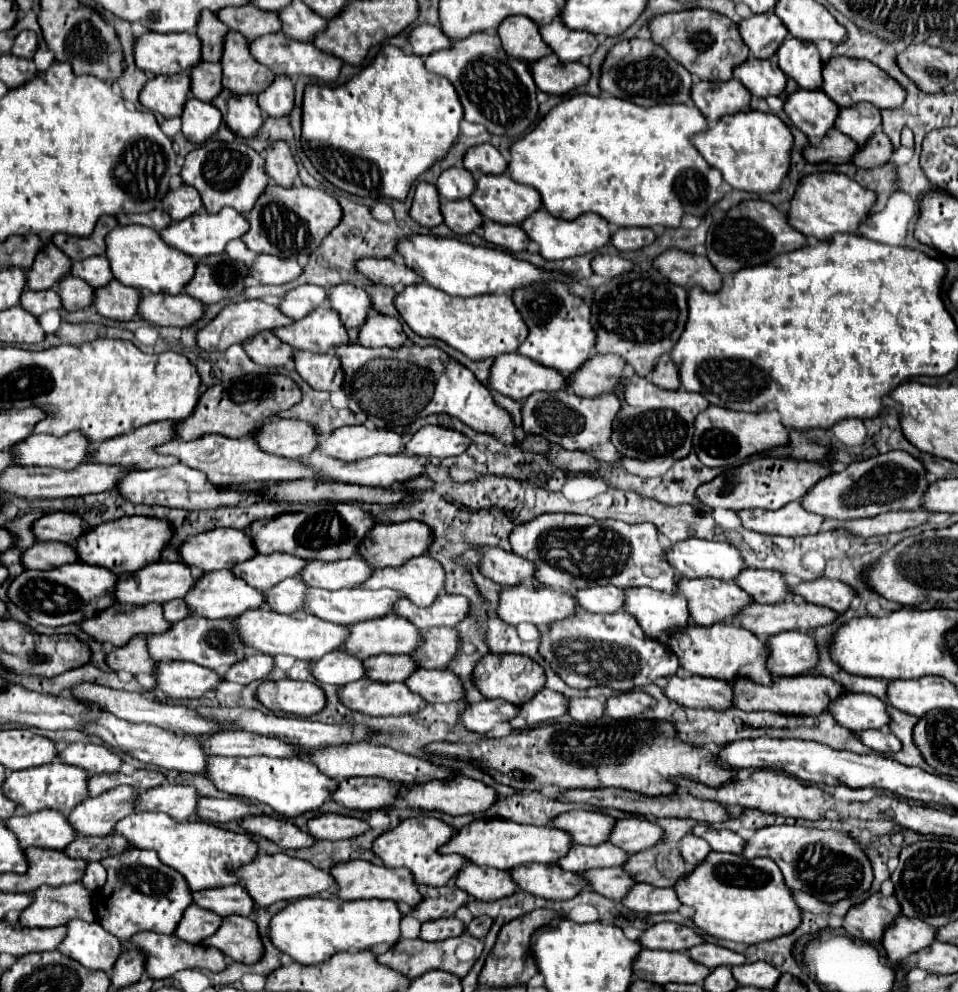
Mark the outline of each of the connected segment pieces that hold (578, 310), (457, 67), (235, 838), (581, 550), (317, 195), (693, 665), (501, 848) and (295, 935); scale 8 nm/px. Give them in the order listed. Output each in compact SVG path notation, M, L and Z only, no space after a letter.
M531 284L527 288L515 290L511 294L517 310L523 314L529 336L519 346L519 352L531 360L537 360L543 366L555 368L565 376L577 372L585 362L591 360L597 344L597 334L589 324L589 306L575 298L565 284Z
M477 32L461 42L453 42L451 50L439 50L425 58L429 72L445 76L455 86L465 108L465 120L481 124L495 136L521 138L537 122L537 86L531 66L503 52L495 32Z
M135 812L133 816L127 816L117 822L115 834L121 834L125 840L129 840L135 848L155 850L159 854L159 860L173 870L181 872L185 876L191 890L205 890L205 888L219 888L227 884L237 884L239 880L231 876L225 866L241 866L255 858L257 846L245 832L229 832L223 828L217 828L207 822L177 822L165 814L153 814L153 812Z
M543 514L517 526L509 540L515 554L537 564L537 580L569 594L605 584L623 590L647 586L673 592L677 588L679 578L667 560L667 550L659 542L659 530L653 524L625 524L579 514Z
M269 184L269 188L259 196L251 212L243 214L251 228L241 240L255 254L273 254L279 258L307 258L313 254L325 236L341 222L341 206L339 202L323 190L313 190L309 186L293 186L283 188L277 184Z
M689 624L685 630L677 632L667 640L667 646L677 654L681 668L695 676L709 676L725 682L735 682L737 678L751 678L757 684L771 684L773 676L767 670L767 642L759 640L753 632L735 624L713 624L697 626Z
M489 818L489 820L473 820L471 824L463 826L459 832L453 834L449 842L445 842L439 848L439 852L465 856L467 862L477 866L511 870L513 866L527 864L527 862L553 864L567 854L569 846L571 846L571 838L563 830L549 828L549 826L525 826L503 818Z
M299 898L279 910L269 922L269 938L273 946L289 954L299 964L319 964L331 958L335 952L357 952L375 944L395 944L401 938L399 932L401 912L391 900L351 900L341 902L337 898Z

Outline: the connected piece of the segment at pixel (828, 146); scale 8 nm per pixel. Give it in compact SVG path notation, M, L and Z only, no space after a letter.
M831 130L829 136L825 136L819 144L813 144L809 148L805 148L805 160L809 160L811 164L849 164L853 160L853 156L859 152L859 144L855 140L849 140L849 136Z

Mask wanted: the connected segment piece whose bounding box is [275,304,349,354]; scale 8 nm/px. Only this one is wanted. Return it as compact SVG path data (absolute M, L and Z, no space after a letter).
M327 304L313 310L303 320L293 322L287 328L275 330L275 336L279 336L285 344L293 346L295 350L309 350L309 352L333 352L337 344L349 344L349 334L345 324L341 324L341 318L333 308Z

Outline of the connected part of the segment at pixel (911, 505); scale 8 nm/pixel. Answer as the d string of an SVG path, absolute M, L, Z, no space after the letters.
M891 450L879 456L873 456L869 460L859 460L859 462L851 462L843 472L831 474L821 478L803 498L801 498L801 506L809 512L815 512L823 518L833 518L833 520L853 520L853 518L873 518L881 512L889 512L889 510L917 510L921 496L925 492L925 488L929 486L929 482L925 480L925 468L923 464L913 458L909 452L905 450Z

